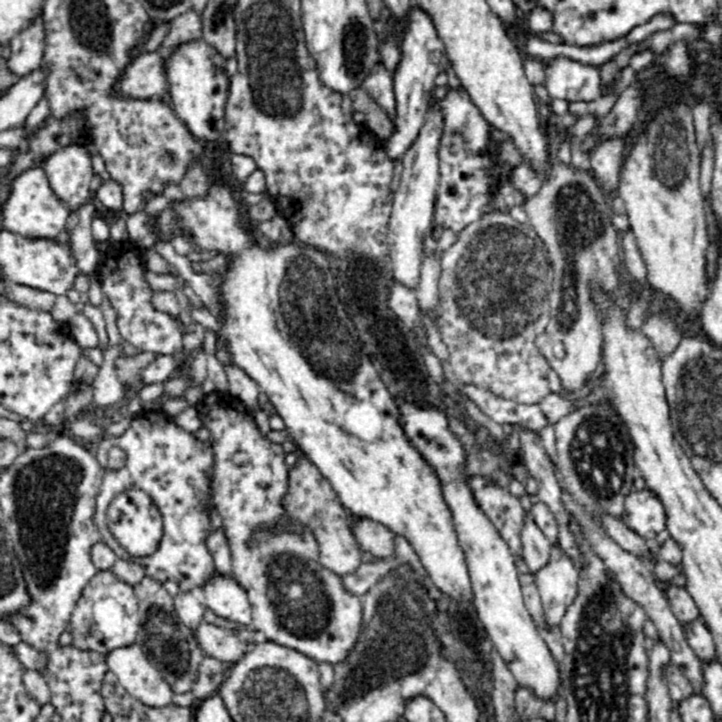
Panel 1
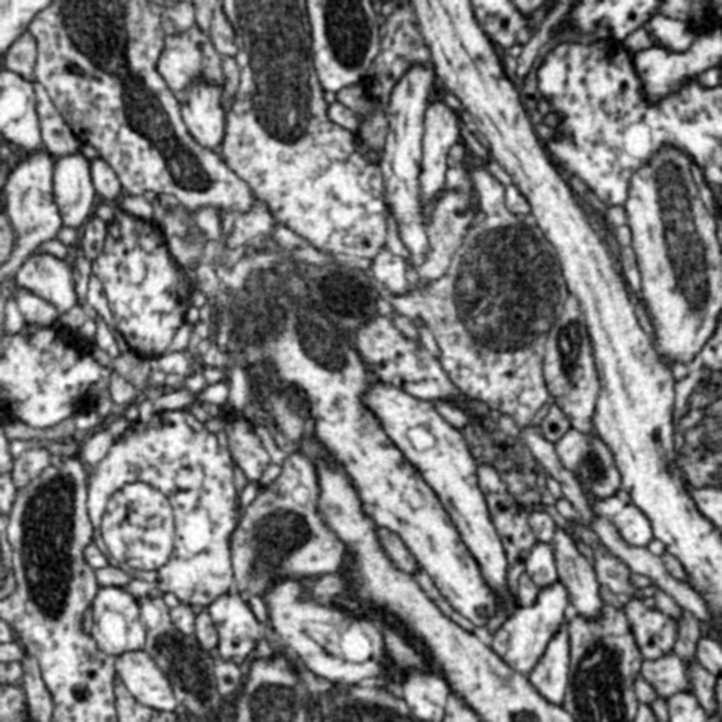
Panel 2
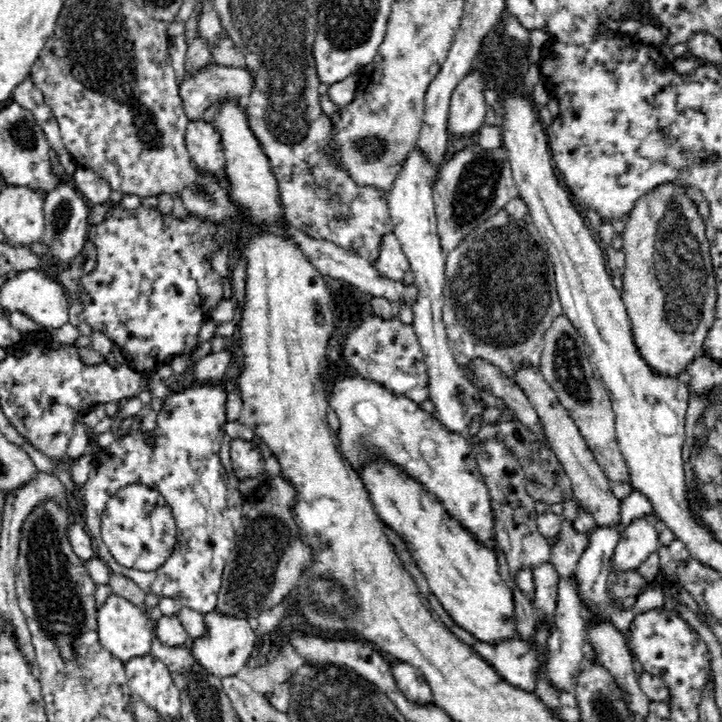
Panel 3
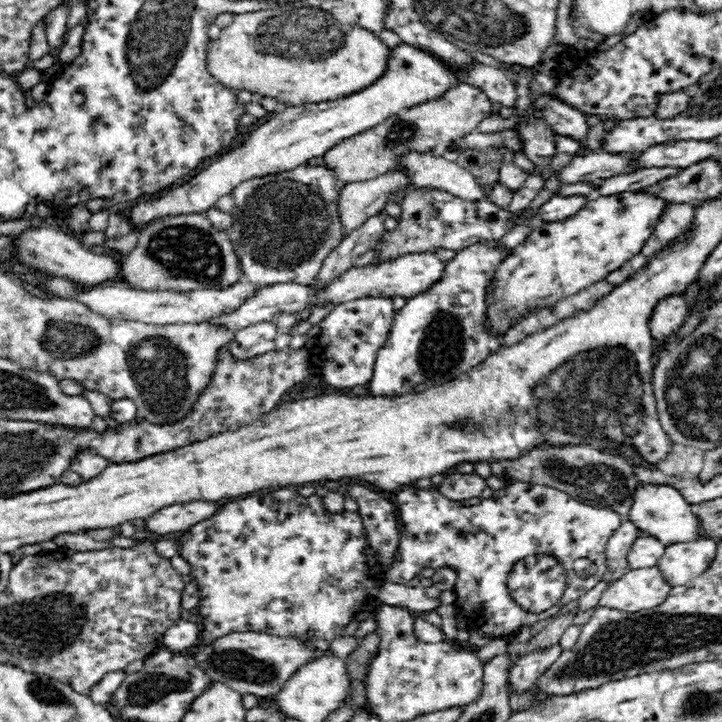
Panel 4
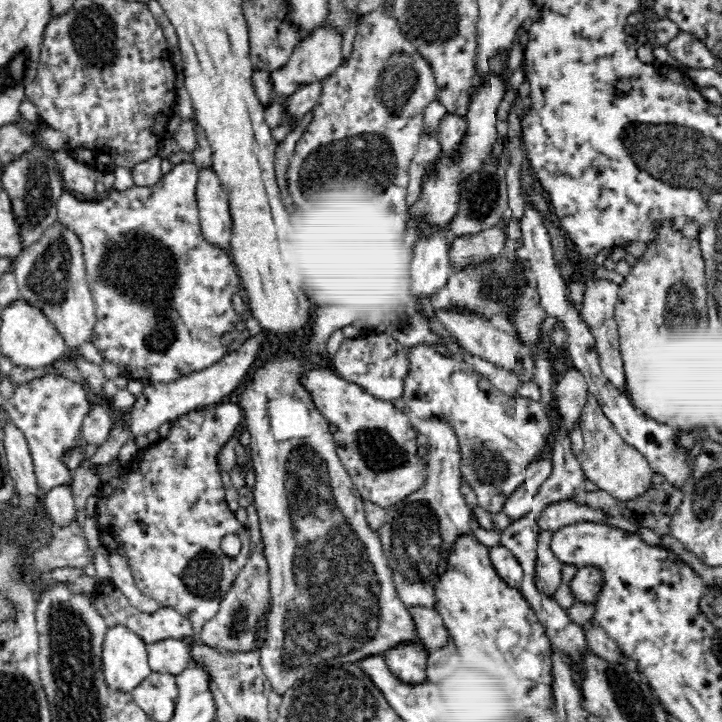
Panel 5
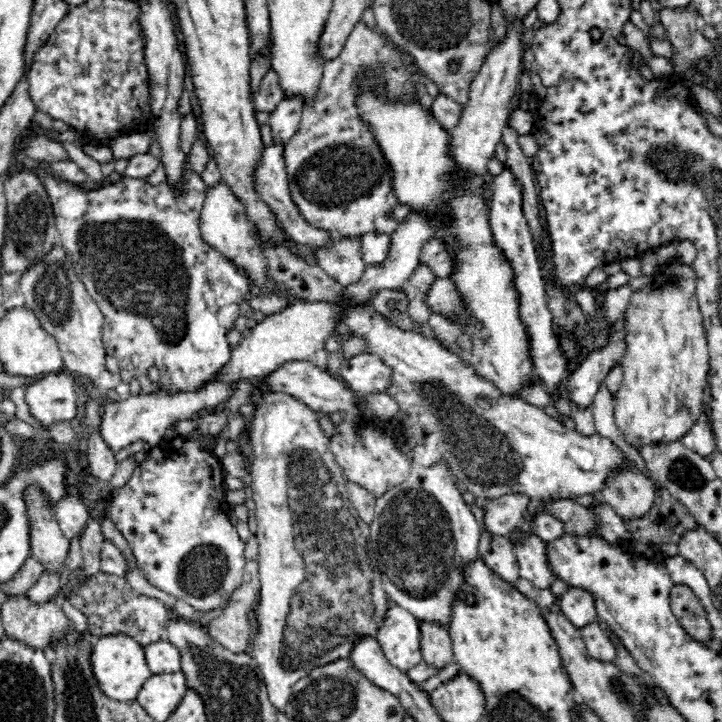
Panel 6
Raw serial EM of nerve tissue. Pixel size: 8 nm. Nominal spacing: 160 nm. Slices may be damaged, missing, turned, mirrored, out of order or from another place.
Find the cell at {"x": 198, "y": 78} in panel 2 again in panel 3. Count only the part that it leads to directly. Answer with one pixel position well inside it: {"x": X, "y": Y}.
{"x": 203, "y": 140}

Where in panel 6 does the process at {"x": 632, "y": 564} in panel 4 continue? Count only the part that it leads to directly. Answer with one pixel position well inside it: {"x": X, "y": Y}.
{"x": 162, "y": 656}

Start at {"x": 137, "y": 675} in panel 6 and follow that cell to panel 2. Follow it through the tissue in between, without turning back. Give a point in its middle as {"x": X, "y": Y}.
{"x": 117, "y": 628}

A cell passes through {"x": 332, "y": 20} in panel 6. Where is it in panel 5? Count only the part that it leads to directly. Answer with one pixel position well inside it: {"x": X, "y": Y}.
{"x": 317, "y": 56}

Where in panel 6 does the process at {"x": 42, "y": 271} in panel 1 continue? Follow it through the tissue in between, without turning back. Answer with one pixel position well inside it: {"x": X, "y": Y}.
{"x": 24, "y": 348}

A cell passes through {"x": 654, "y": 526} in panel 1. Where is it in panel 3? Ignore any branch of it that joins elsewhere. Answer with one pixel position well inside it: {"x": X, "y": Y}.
{"x": 637, "y": 542}

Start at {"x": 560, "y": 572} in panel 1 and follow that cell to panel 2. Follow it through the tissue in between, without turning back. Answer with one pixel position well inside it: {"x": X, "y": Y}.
{"x": 525, "y": 638}

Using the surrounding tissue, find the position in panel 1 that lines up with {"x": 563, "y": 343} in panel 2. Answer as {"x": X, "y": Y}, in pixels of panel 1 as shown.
{"x": 558, "y": 337}

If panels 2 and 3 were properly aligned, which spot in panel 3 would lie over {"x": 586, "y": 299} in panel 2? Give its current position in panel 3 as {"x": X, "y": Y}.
{"x": 579, "y": 294}

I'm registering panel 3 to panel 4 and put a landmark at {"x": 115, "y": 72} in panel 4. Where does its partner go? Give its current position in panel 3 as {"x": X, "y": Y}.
{"x": 654, "y": 112}

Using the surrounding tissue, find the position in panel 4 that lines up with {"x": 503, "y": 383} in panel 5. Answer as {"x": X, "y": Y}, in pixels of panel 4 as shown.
{"x": 372, "y": 216}

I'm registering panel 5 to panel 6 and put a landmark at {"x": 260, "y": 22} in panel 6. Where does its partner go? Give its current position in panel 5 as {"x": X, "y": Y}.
{"x": 261, "y": 28}

